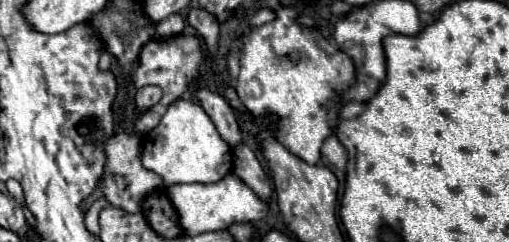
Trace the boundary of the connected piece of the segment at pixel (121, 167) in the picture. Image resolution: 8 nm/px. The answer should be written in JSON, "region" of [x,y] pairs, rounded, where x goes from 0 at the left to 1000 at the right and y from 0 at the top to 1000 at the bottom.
{"region":[[[238,529],[238,537],[230,537],[226,562],[214,570],[206,628],[210,628],[210,678],[206,678],[206,711],[202,711],[206,818],[214,826],[214,843],[226,843],[230,860],[250,860],[250,876],[273,876],[281,810],[289,810],[289,793],[320,769],[320,744],[312,744],[312,727],[305,727],[305,711],[281,694],[281,678],[277,678],[277,570],[250,562],[250,554],[242,554],[242,529]]]}

